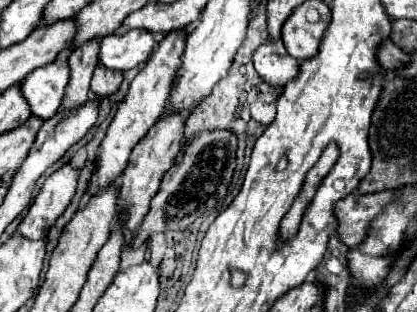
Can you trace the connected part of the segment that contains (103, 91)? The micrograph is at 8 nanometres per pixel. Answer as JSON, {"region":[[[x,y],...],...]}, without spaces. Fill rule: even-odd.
{"region":[[[103,66],[95,68],[93,72],[93,78],[91,78],[91,90],[97,94],[97,96],[109,96],[109,94],[115,94],[121,86],[121,80],[123,80],[123,74],[121,72],[115,72],[115,70],[107,70]]]}

